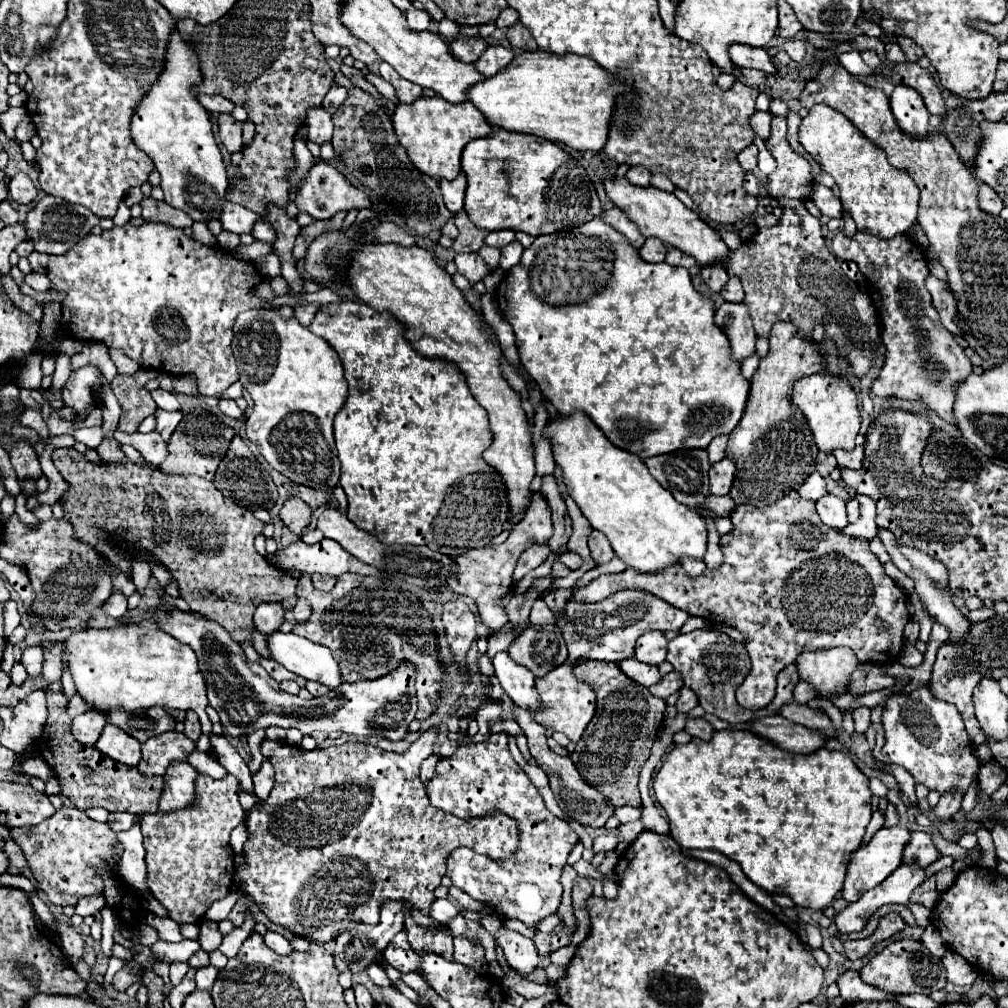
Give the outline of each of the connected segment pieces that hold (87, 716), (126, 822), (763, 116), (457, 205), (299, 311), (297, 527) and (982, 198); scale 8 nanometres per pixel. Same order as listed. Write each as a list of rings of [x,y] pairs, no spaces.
[[[86,711],[72,721],[72,735],[76,741],[84,745],[94,745],[104,729],[104,723],[106,723],[104,717],[100,717],[98,713]]]
[[[112,813],[110,815],[110,825],[116,831],[128,831],[130,827],[134,827],[136,821],[138,821],[138,815],[134,813]]]
[[[756,111],[750,121],[750,125],[754,127],[754,133],[762,141],[768,141],[768,137],[770,137],[770,123],[772,123],[772,113],[762,113],[762,111]]]
[[[460,173],[452,181],[440,181],[442,193],[444,193],[444,203],[452,213],[458,213],[464,207],[464,191],[466,191],[466,175]]]
[[[300,303],[300,305],[296,305],[294,307],[294,317],[302,323],[302,325],[310,325],[312,323],[312,319],[314,319],[314,315],[316,315],[316,311],[320,309],[320,305],[316,305],[316,303]]]
[[[288,497],[280,509],[280,519],[290,531],[300,533],[310,523],[310,507],[298,497]]]
[[[980,185],[978,205],[982,211],[986,211],[990,215],[1000,215],[1000,211],[1004,209],[1004,203],[1000,201],[1000,197],[996,193],[992,193],[992,189],[988,189],[988,185]]]

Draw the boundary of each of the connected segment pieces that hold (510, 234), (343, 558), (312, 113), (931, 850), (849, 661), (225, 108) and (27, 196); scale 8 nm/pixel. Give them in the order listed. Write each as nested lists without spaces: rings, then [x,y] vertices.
[[[504,229],[504,231],[492,231],[492,233],[488,233],[488,237],[486,237],[486,245],[502,249],[502,247],[510,245],[514,239],[516,239],[516,237],[514,237],[514,231],[510,231],[510,229]]]
[[[322,539],[320,543],[308,545],[304,541],[294,541],[288,547],[276,551],[274,555],[270,555],[274,559],[274,563],[280,569],[294,569],[298,573],[322,573],[322,575],[342,575],[342,573],[360,573],[360,575],[370,575],[370,577],[382,577],[388,579],[388,573],[372,567],[372,565],[364,565],[362,561],[356,561],[356,557],[350,557],[348,551],[344,551],[340,547],[340,543],[332,541],[332,539]]]
[[[322,107],[308,111],[306,125],[308,125],[308,139],[310,141],[314,141],[318,145],[332,141],[332,119],[330,119],[330,113],[324,111]]]
[[[914,831],[910,837],[910,843],[904,847],[904,863],[906,865],[920,865],[928,867],[938,859],[938,851],[930,839],[928,833],[924,831]]]
[[[834,647],[826,651],[804,651],[798,661],[800,677],[810,683],[818,697],[834,699],[850,689],[850,677],[858,667],[856,655],[848,647]]]
[[[198,95],[198,101],[202,107],[214,113],[232,113],[234,109],[234,103],[222,95]]]
[[[16,173],[16,175],[10,179],[8,189],[10,189],[10,197],[12,197],[16,203],[28,205],[28,203],[36,201],[36,197],[38,197],[38,189],[36,189],[36,185],[32,183],[32,179],[30,179],[26,173]]]

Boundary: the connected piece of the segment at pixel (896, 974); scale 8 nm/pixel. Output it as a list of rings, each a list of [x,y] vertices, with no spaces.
[[[916,939],[892,941],[868,965],[864,965],[860,969],[860,975],[868,985],[874,985],[886,993],[924,993],[924,995],[930,995],[930,993],[946,987],[942,961],[936,959],[922,945],[922,941],[916,941]]]

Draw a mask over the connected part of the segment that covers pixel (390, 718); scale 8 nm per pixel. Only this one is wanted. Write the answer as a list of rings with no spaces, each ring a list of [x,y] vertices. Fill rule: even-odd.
[[[158,605],[156,621],[162,631],[176,637],[180,643],[190,645],[200,663],[202,677],[208,687],[208,701],[218,711],[224,731],[230,737],[246,737],[256,729],[266,729],[278,723],[278,727],[296,727],[304,735],[312,735],[316,731],[330,733],[342,731],[350,735],[380,735],[392,741],[398,741],[406,735],[412,715],[416,713],[416,665],[410,661],[398,663],[394,671],[380,679],[372,681],[356,681],[344,683],[340,689],[330,691],[322,697],[314,697],[310,701],[300,701],[300,697],[292,697],[282,693],[278,683],[262,669],[258,663],[250,663],[242,651],[242,647],[230,637],[230,633],[214,621],[196,619],[186,611],[174,609],[172,613],[164,613],[164,605]]]

